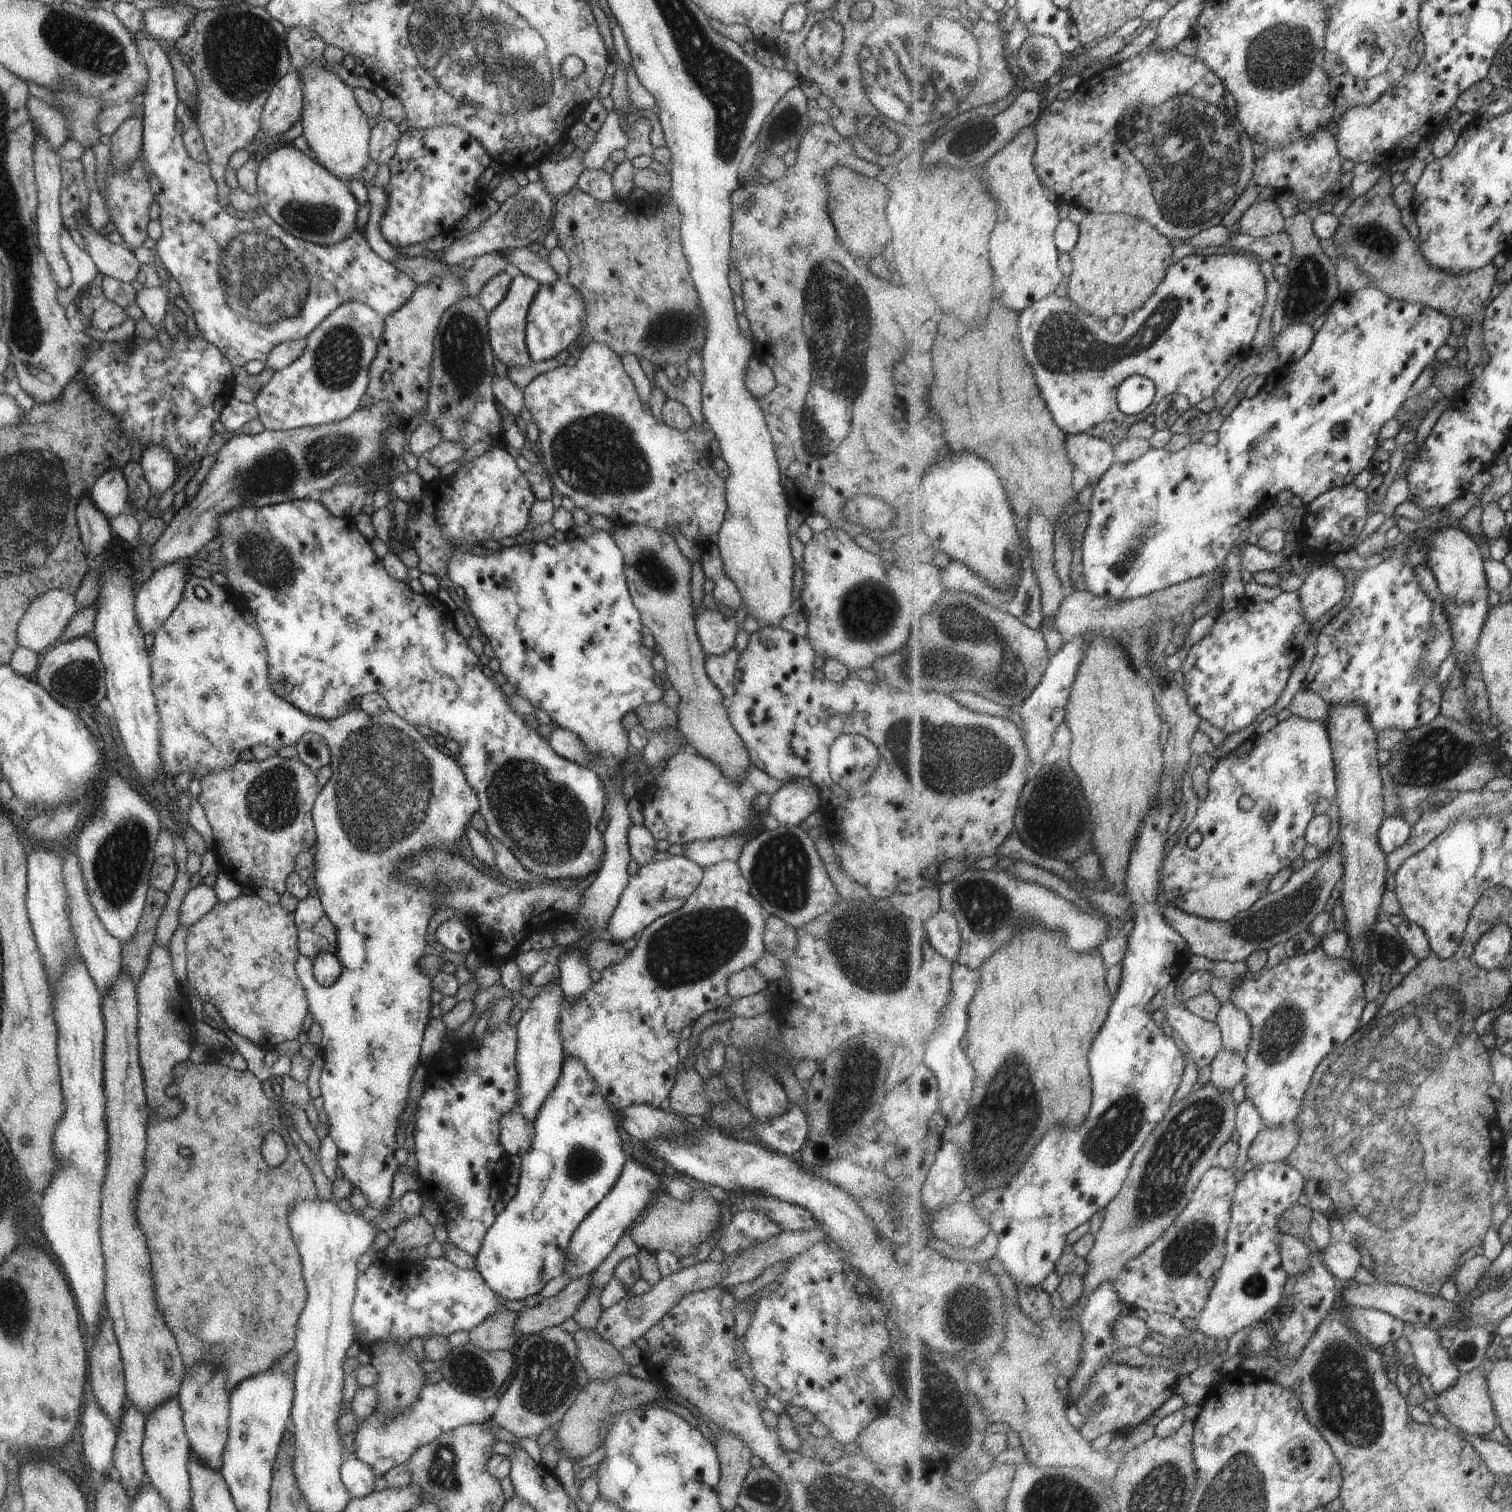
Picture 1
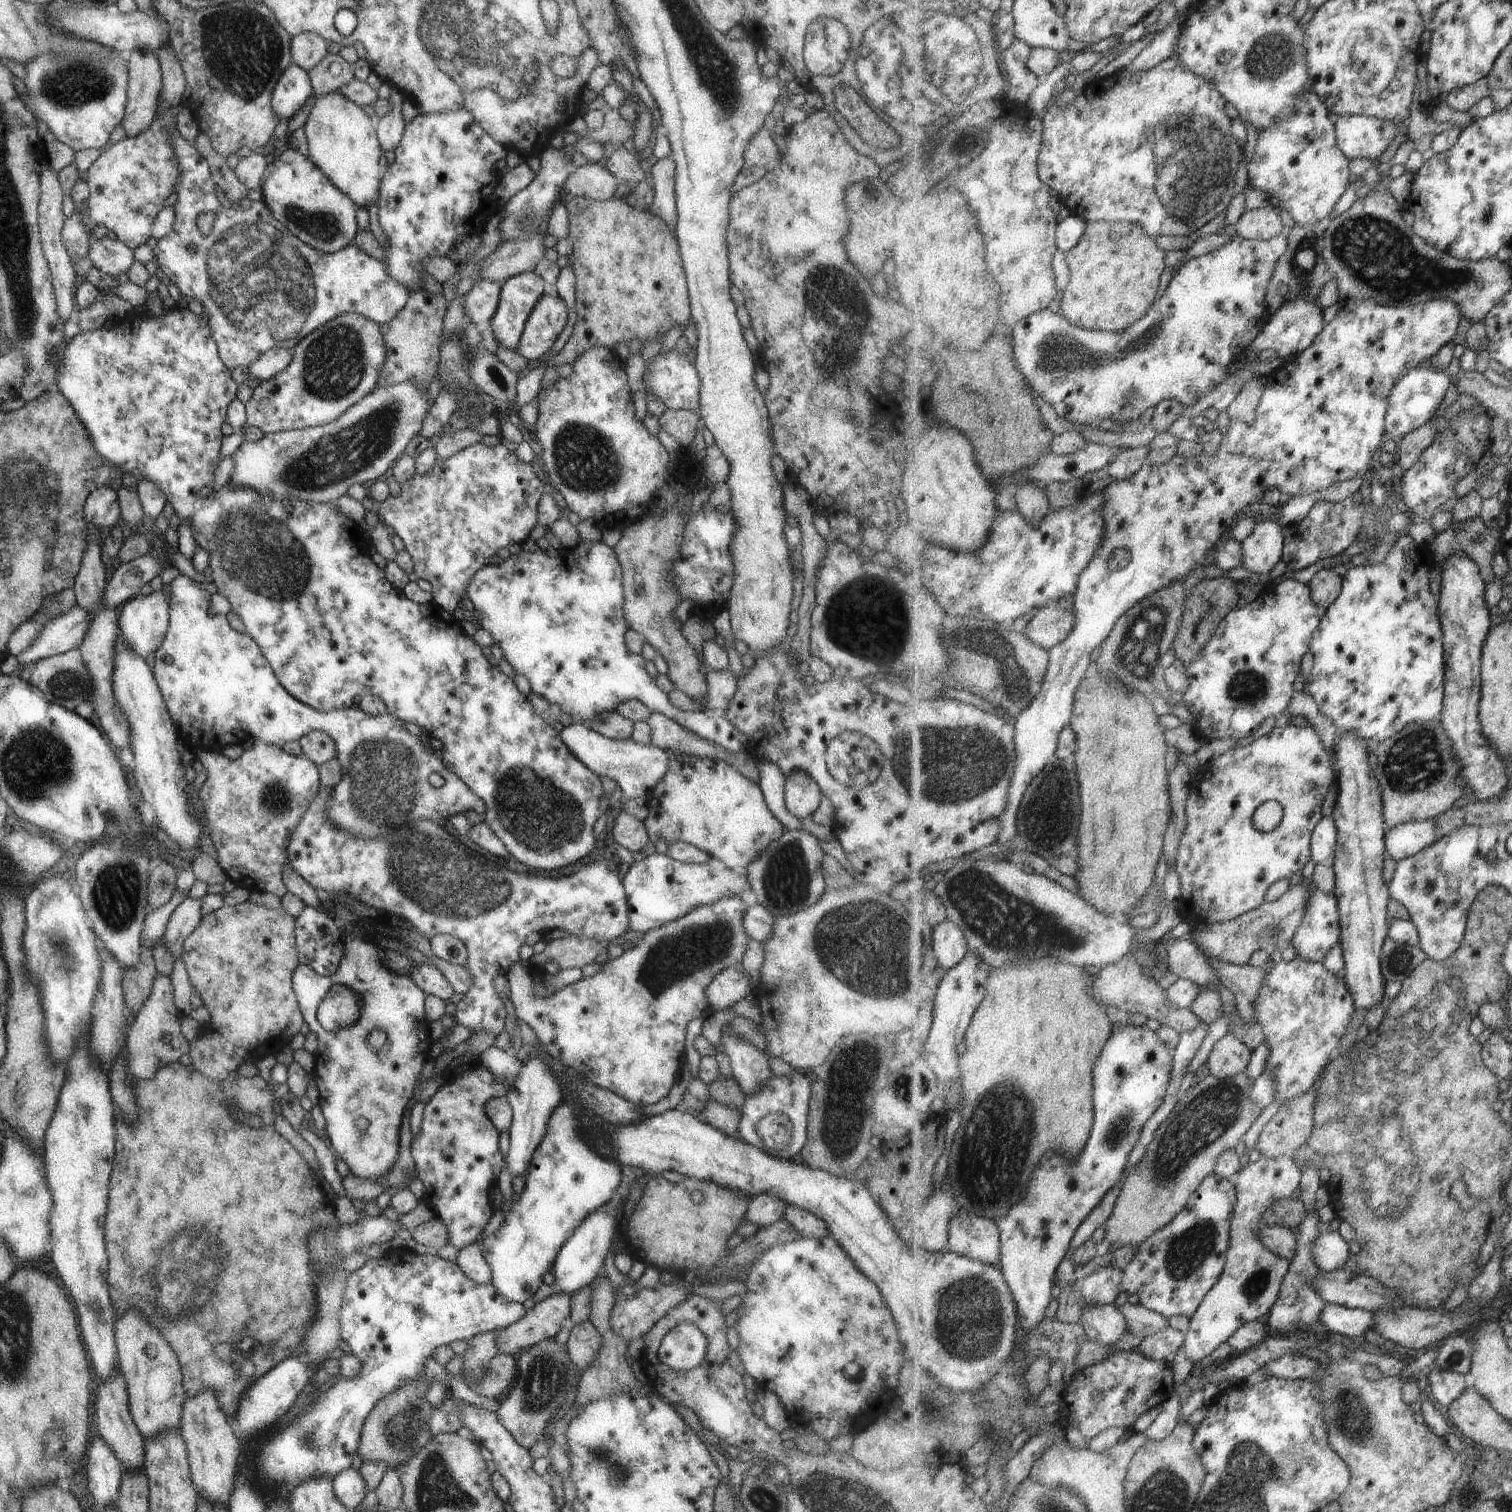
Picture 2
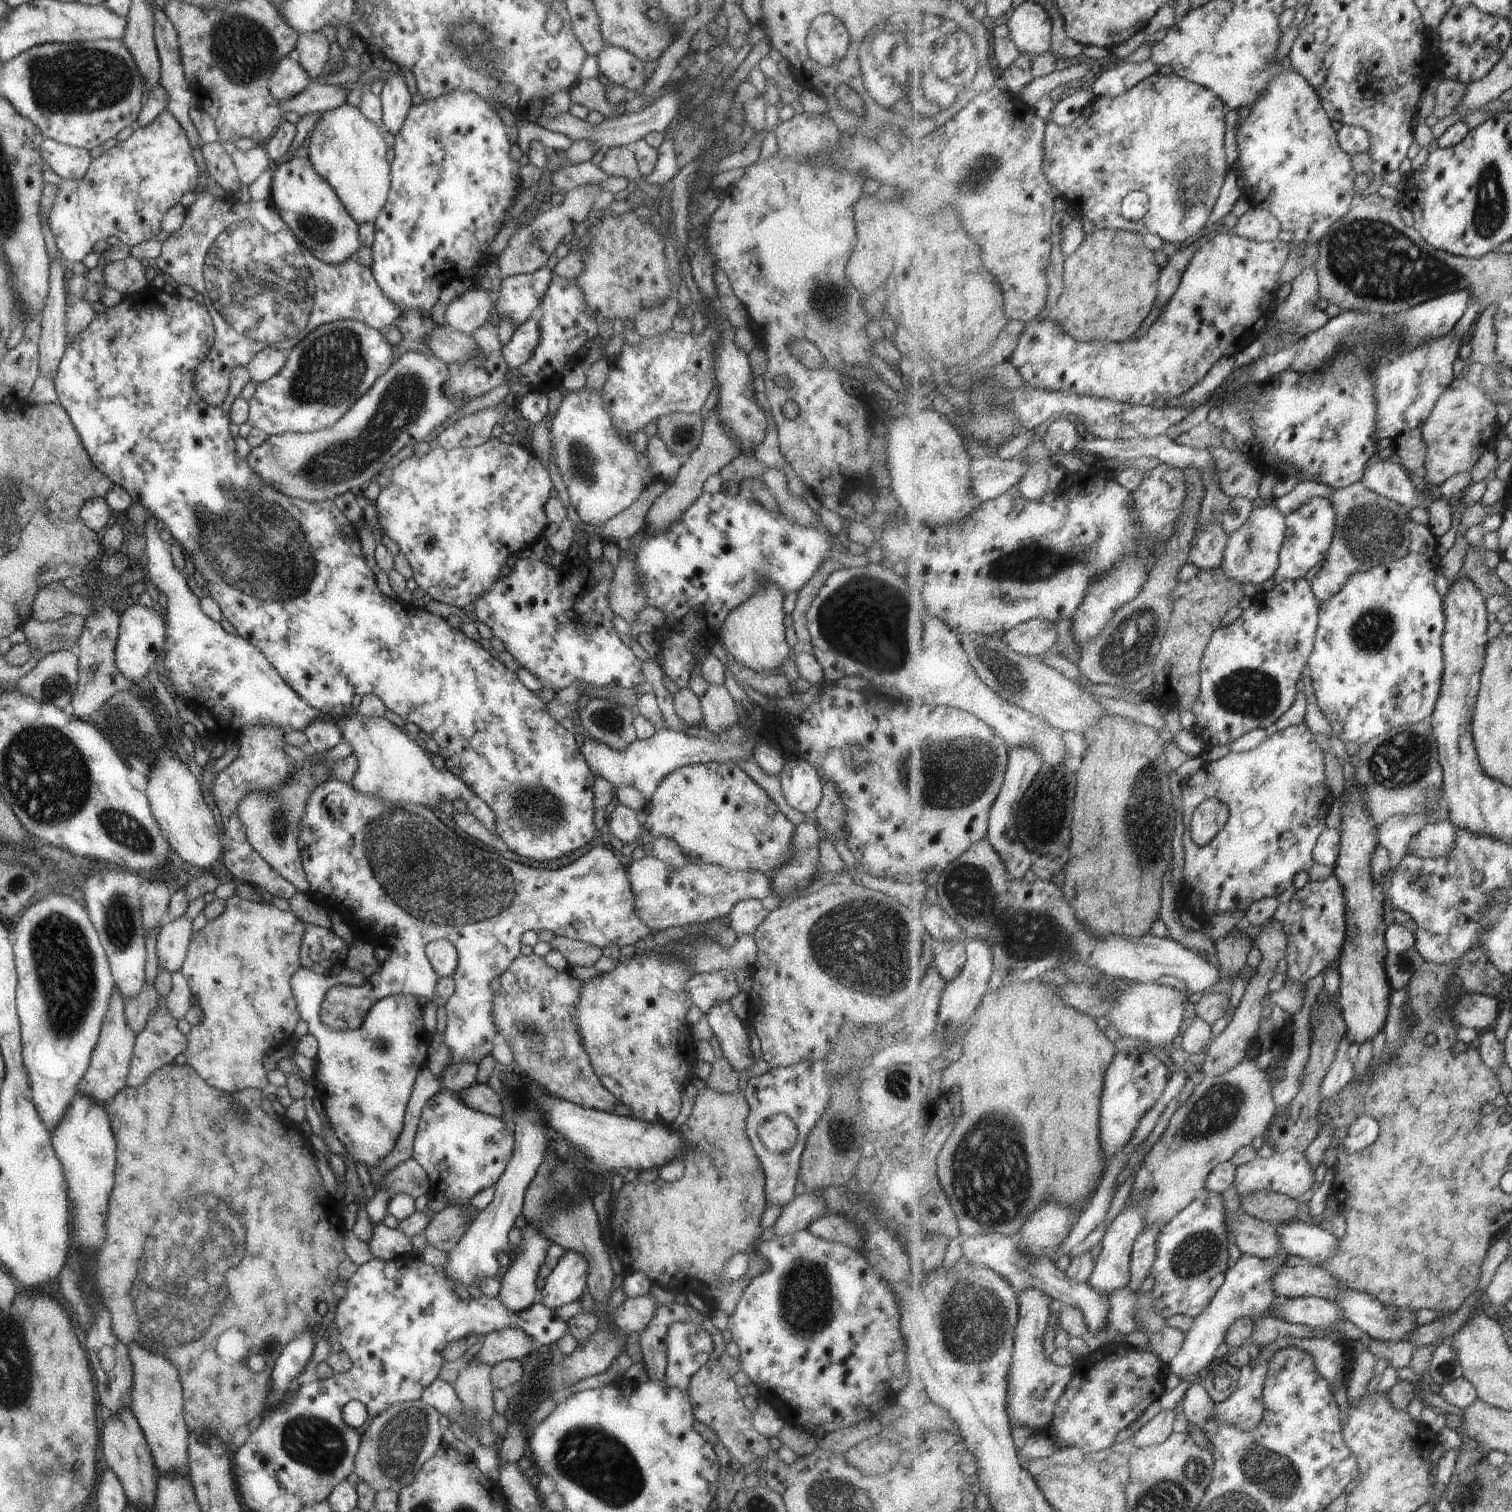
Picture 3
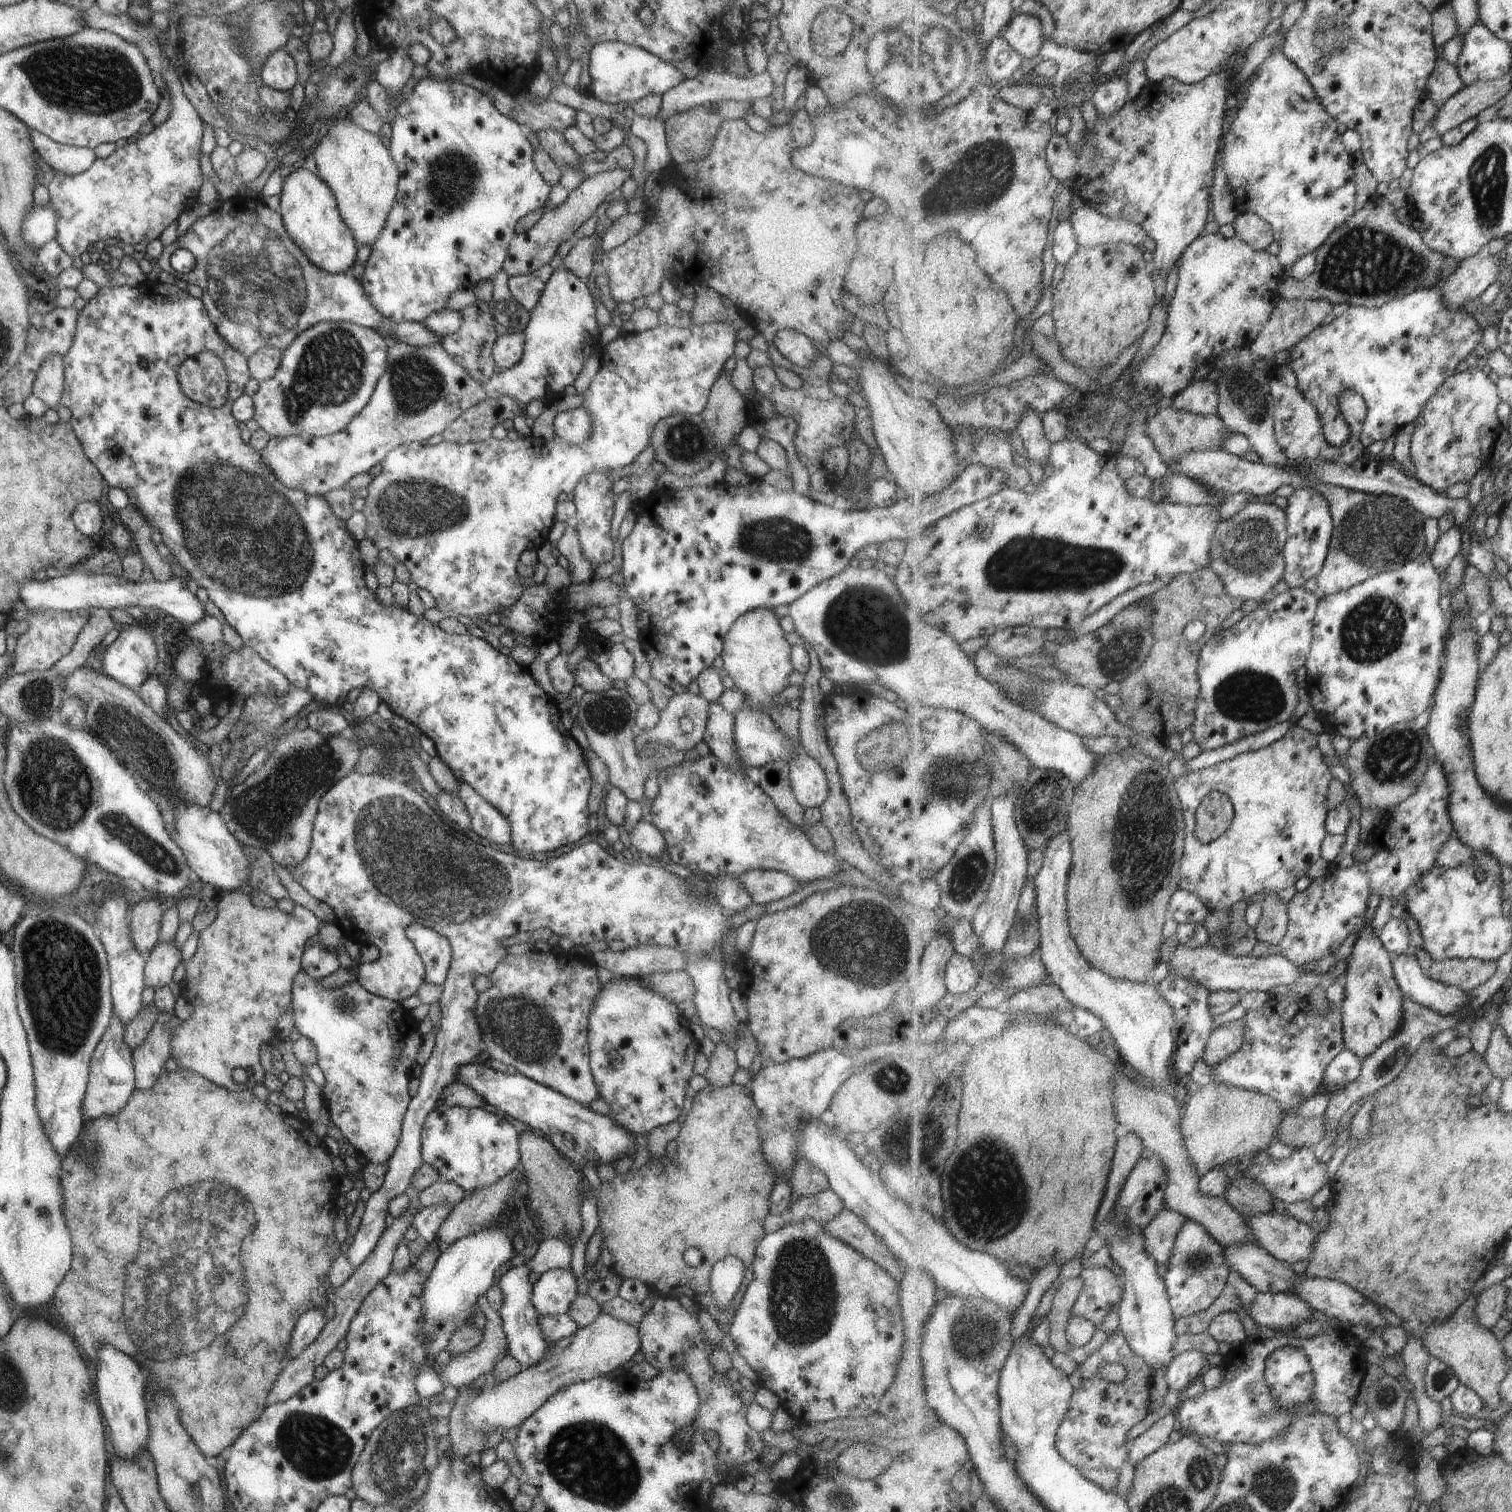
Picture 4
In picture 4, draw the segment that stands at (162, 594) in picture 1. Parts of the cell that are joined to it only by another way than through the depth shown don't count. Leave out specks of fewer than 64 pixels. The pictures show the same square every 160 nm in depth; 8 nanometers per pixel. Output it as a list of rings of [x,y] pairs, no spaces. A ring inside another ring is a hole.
[[[145,622],[136,626],[119,627],[119,636],[107,646],[101,656],[101,675],[136,691],[154,673],[157,664],[157,648],[153,642],[152,629]]]

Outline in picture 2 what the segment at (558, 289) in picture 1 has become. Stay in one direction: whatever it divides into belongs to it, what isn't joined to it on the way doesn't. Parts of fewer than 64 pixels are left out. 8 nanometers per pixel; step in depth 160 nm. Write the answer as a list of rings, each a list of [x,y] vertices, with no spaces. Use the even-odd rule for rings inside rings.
[[[541,295],[528,314],[516,352],[527,361],[549,353],[567,322],[567,306],[559,295]]]

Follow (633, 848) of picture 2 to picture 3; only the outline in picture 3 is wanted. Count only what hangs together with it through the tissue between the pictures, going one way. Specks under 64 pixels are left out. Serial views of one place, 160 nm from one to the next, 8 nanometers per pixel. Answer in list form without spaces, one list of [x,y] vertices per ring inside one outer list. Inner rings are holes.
[[[617,804],[606,818],[604,834],[611,834],[619,839],[623,845],[633,843],[641,835],[637,814],[626,808],[623,804]]]

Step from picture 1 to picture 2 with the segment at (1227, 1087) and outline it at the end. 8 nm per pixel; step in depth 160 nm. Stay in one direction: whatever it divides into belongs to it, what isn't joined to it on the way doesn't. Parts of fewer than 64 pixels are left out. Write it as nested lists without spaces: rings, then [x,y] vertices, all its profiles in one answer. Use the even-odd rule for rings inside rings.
[[[1231,1030],[1214,1046],[1206,1065],[1215,1078],[1232,1079],[1247,1070],[1252,1051]]]

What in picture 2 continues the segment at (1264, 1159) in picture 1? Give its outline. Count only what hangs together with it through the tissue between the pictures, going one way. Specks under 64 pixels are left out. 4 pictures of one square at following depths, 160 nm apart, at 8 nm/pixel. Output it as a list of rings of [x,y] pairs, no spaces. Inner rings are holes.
[[[1311,1089],[1303,1097],[1288,1101],[1281,1110],[1265,1125],[1255,1147],[1265,1157],[1291,1157],[1296,1150],[1307,1144],[1314,1131],[1314,1102],[1316,1092]]]

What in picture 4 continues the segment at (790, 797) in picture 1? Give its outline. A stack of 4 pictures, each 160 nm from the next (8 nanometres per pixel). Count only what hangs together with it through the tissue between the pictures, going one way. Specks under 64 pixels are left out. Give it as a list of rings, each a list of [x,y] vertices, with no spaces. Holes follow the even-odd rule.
[[[802,751],[788,762],[788,780],[799,807],[820,807],[829,792],[827,776],[823,768]]]

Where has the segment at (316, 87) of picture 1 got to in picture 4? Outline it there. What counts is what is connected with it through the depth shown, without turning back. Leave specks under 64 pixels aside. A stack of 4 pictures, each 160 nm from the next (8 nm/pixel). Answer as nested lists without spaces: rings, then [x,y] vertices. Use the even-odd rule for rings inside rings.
[[[343,113],[313,150],[313,160],[315,174],[333,192],[339,216],[351,230],[356,246],[365,244],[371,248],[393,207],[400,176],[389,150],[378,135],[361,130],[349,120],[347,113]]]

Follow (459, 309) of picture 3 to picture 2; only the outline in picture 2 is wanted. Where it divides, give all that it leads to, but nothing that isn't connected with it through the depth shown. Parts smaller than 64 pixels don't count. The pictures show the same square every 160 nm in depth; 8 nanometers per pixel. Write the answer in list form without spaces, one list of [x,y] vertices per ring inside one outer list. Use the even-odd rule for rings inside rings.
[[[479,279],[464,294],[465,314],[482,327],[493,316],[497,308],[501,287],[495,281]]]

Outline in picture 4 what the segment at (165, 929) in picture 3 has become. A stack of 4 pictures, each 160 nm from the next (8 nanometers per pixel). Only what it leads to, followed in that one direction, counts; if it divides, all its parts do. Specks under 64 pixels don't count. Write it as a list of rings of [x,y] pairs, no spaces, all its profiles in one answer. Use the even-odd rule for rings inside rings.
[[[173,939],[158,942],[146,955],[144,984],[153,989],[161,988],[172,981],[173,969],[181,961],[180,951]]]

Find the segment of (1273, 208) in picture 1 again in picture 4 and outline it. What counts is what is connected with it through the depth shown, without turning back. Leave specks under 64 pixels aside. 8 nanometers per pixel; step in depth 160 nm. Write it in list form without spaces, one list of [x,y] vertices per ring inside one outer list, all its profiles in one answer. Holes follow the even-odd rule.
[[[1239,213],[1232,226],[1235,236],[1253,246],[1255,250],[1265,251],[1275,241],[1273,228],[1257,214]]]

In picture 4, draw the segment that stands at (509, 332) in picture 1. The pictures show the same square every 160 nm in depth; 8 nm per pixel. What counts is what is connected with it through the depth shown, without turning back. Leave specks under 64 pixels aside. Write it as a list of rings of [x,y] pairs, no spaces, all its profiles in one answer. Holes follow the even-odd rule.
[[[543,264],[543,266],[537,268],[534,272],[509,277],[507,285],[513,302],[518,307],[531,311],[535,307],[535,304],[537,304],[544,285],[553,271],[549,264]]]

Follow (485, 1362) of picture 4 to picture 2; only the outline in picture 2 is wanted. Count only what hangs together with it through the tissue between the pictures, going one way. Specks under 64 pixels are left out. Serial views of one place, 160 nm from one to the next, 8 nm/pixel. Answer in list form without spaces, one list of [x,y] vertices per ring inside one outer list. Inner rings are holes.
[[[561,1291],[553,1292],[528,1308],[517,1320],[494,1332],[498,1352],[517,1356],[521,1350],[554,1337],[568,1320],[570,1296]]]

